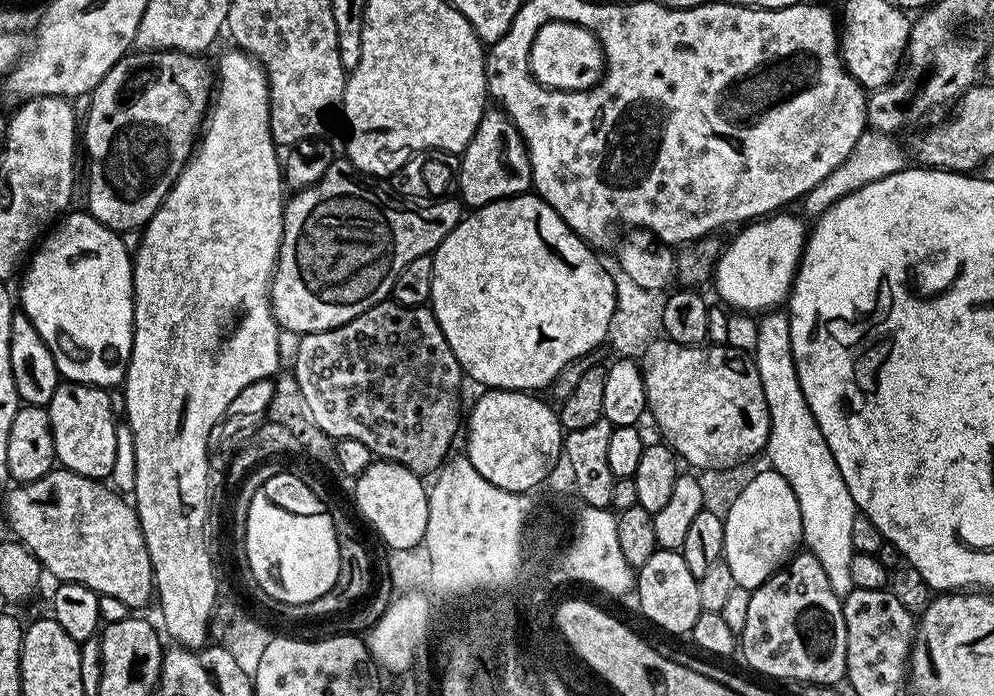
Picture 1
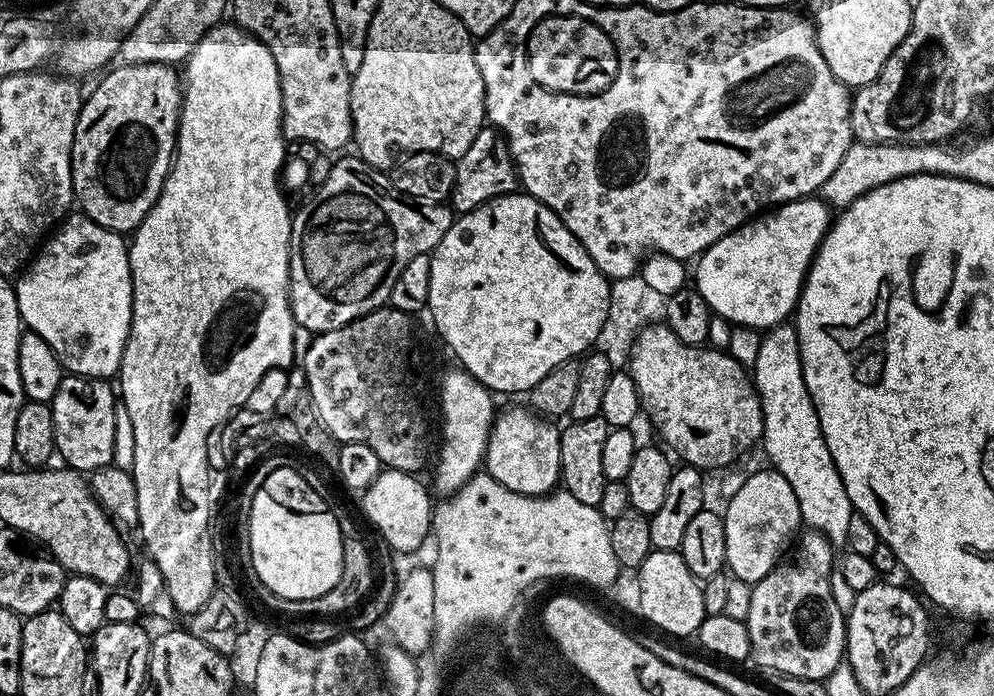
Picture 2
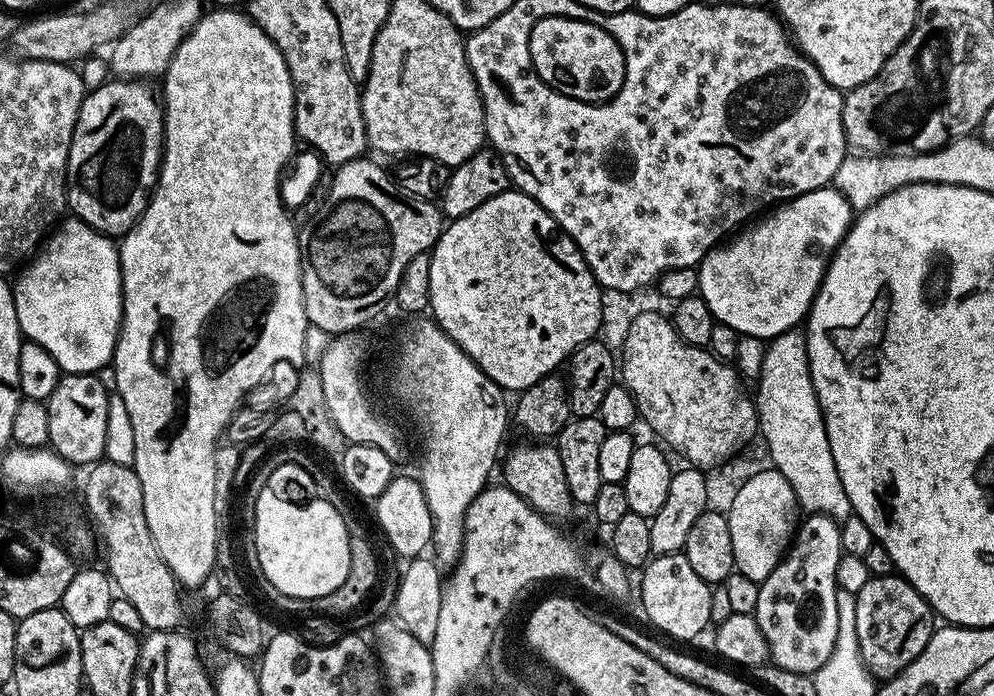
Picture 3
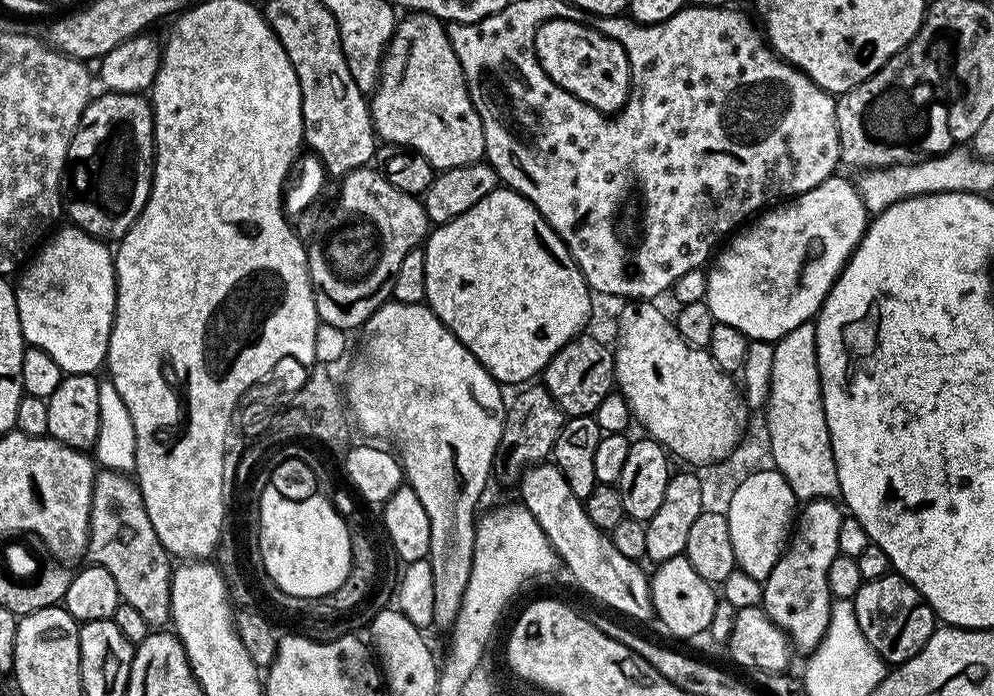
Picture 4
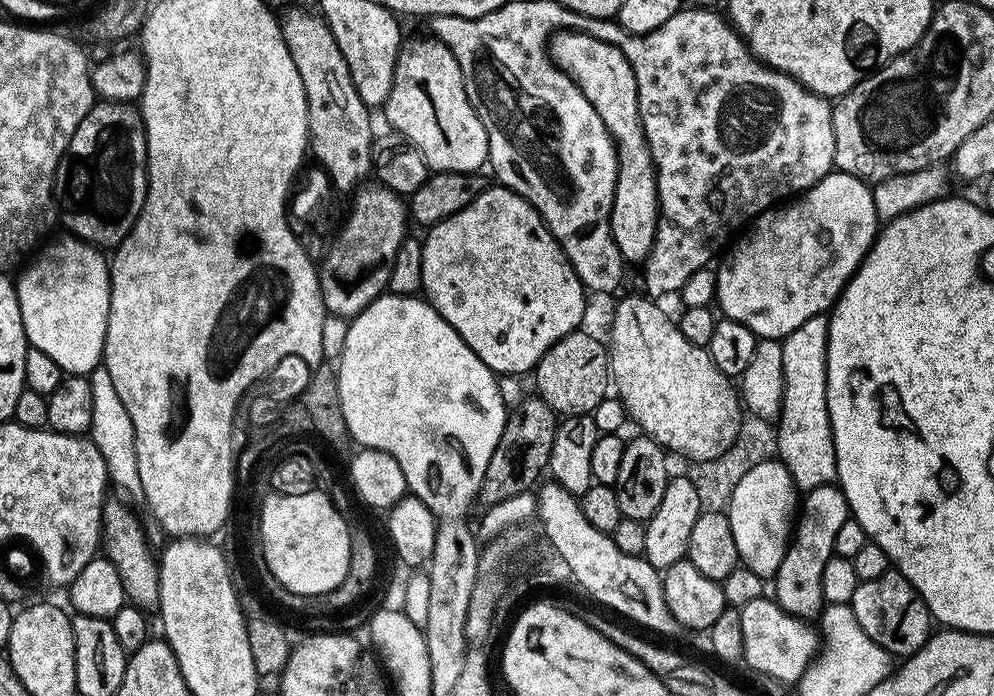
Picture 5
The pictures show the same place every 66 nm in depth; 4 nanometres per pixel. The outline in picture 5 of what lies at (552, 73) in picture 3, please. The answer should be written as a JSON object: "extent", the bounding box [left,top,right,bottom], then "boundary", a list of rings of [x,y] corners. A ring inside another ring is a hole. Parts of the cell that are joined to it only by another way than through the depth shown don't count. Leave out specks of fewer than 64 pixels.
{"extent":[546,32,660,265],"boundary":[[[585,32],[552,34],[546,52],[554,64],[571,76],[582,94],[586,94],[590,106],[598,110],[598,118],[602,118],[606,130],[612,135],[612,141],[616,144],[616,189],[608,219],[610,234],[629,265],[643,265],[656,241],[660,199],[656,164],[652,161],[652,152],[644,137],[644,123],[640,121],[638,82],[634,78],[634,70],[618,46],[590,38],[590,34]]]}

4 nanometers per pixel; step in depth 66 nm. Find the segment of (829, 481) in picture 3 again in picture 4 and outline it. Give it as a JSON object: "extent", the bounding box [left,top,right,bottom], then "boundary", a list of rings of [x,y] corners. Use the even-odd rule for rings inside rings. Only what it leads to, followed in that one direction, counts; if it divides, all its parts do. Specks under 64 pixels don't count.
{"extent":[766,323,839,501],"boundary":[[[815,323],[794,326],[790,334],[772,344],[772,349],[774,367],[770,372],[766,427],[775,471],[786,478],[797,501],[831,500],[839,497],[838,466],[834,462],[834,450],[830,446],[830,434],[820,393]]]}

